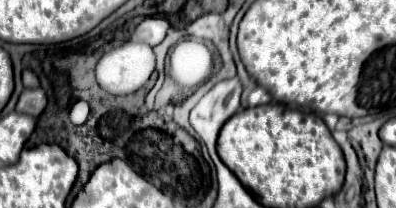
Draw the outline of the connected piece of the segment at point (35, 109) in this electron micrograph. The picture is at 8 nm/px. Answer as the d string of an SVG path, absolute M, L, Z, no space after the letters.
M25 89L17 101L17 111L31 117L39 117L45 105L47 105L47 97L43 89Z

